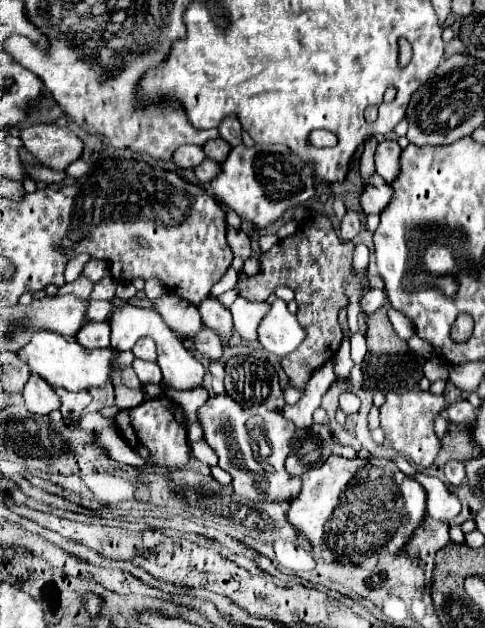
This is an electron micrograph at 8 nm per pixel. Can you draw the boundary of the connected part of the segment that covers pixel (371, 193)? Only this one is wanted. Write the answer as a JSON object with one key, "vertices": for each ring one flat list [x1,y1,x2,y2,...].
{"vertices":[[373,177,373,183,369,183,361,193,361,207,367,215,371,213,383,213,383,209,389,205,393,197,393,189,379,177]]}

